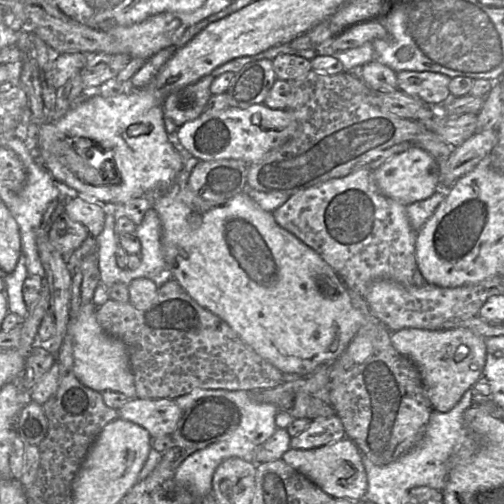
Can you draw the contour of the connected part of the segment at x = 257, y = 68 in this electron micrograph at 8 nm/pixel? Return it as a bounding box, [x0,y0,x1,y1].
[226,59,277,109]

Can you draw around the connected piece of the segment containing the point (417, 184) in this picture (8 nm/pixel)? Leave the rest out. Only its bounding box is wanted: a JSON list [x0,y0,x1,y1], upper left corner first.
[373,148,440,206]

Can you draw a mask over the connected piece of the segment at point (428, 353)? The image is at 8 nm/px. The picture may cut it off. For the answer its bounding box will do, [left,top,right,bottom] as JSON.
[391,328,487,413]

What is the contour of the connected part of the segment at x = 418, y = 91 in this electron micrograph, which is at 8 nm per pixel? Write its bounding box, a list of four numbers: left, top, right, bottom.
[397,71,451,105]

